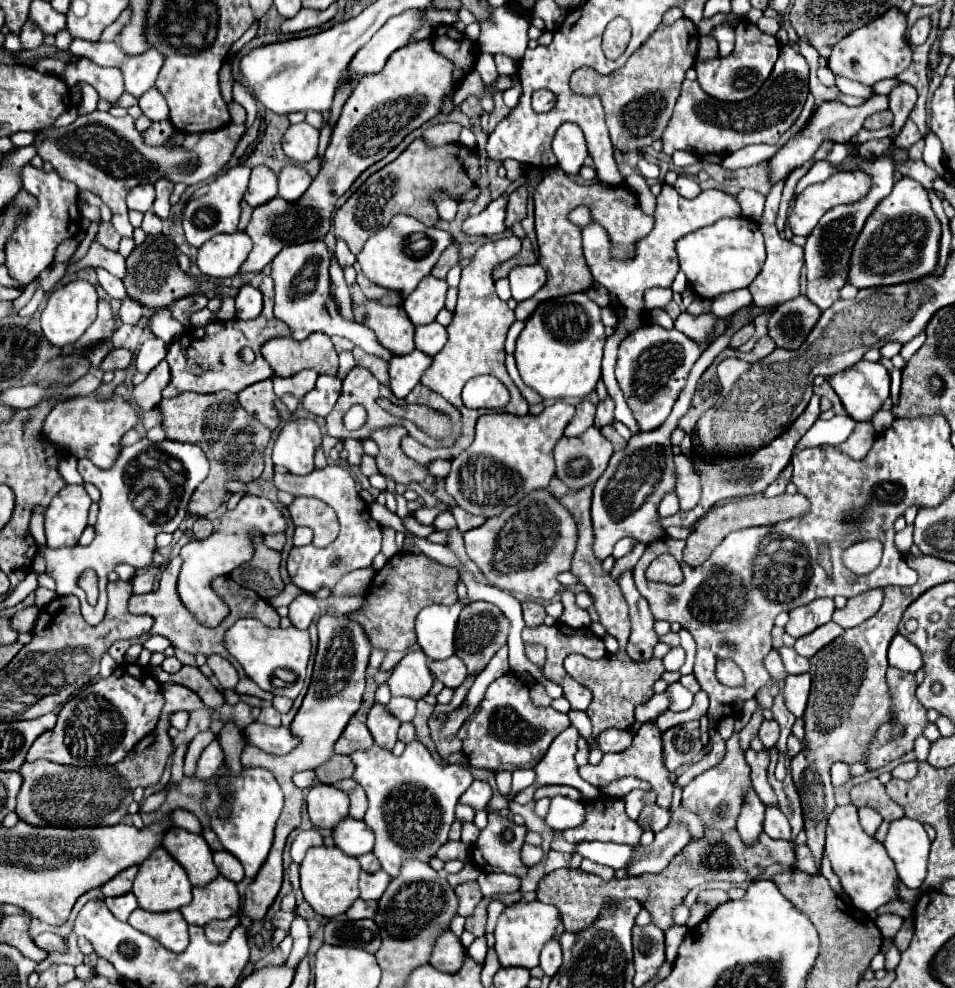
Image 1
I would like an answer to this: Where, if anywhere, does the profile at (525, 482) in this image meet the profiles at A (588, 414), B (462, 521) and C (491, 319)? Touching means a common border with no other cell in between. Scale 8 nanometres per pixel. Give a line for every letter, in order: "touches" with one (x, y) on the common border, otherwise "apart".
A: touches (570, 420)
B: touches (471, 513)
C: touches (469, 445)

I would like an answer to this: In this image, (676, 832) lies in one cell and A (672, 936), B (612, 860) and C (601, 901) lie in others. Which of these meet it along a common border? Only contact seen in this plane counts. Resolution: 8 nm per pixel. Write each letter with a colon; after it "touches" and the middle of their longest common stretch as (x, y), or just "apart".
A: apart
B: touches (632, 858)
C: touches (665, 867)

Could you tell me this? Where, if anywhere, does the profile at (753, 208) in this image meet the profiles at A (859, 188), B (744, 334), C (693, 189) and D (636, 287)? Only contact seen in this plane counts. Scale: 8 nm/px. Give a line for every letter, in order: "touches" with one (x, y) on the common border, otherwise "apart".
A: apart
B: apart
C: apart
D: touches (738, 204)

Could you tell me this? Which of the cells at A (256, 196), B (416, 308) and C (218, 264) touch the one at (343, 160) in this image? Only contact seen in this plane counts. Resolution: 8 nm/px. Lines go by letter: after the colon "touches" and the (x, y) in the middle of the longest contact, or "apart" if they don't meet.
A: touches (266, 202)
B: apart
C: touches (250, 250)

